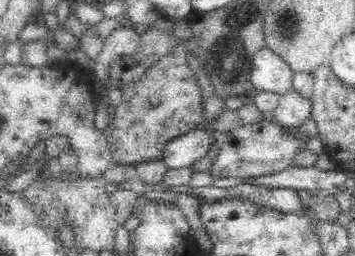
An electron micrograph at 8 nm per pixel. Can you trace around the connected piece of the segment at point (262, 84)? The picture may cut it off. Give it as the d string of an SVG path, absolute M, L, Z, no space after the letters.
M267 44L253 56L250 82L255 86L257 93L286 94L292 89L294 75L287 62Z

